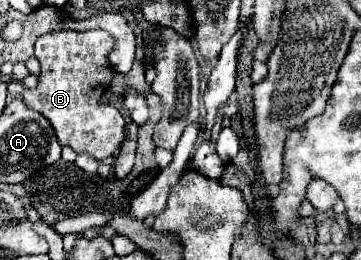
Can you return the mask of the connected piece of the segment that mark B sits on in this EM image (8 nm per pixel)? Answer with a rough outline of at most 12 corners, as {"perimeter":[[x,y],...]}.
{"perimeter":[[63,30],[37,38],[37,88],[23,102],[61,146],[97,160],[125,138],[99,102],[113,36]]}

